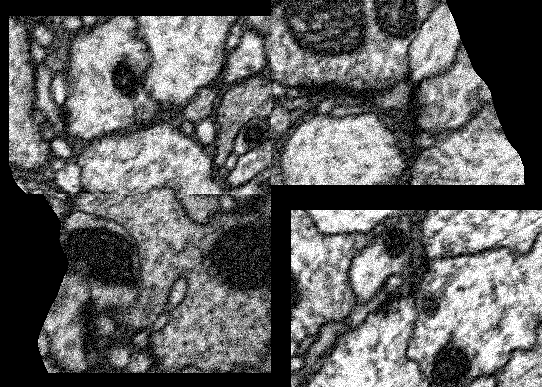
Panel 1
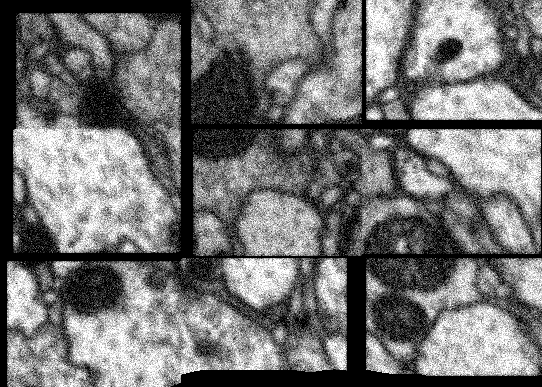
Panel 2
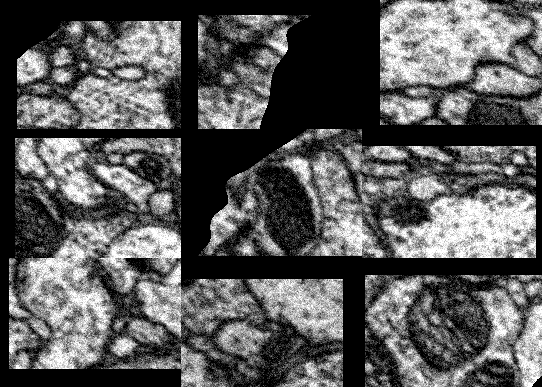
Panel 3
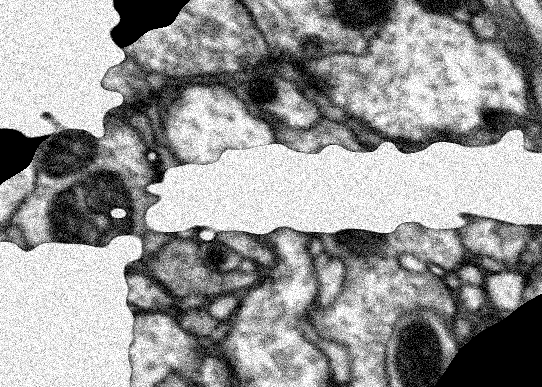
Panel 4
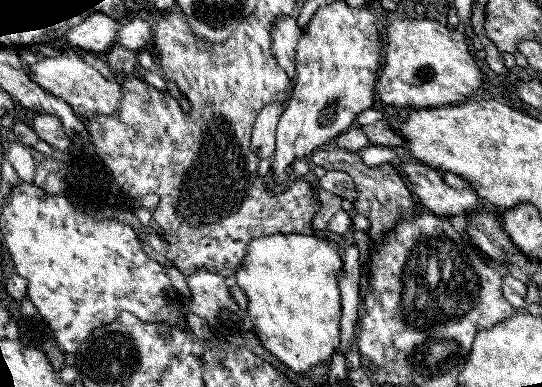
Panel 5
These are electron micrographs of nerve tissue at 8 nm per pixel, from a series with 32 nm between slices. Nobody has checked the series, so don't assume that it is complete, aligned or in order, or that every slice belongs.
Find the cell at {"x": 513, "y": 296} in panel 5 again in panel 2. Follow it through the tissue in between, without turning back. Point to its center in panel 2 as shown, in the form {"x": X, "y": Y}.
{"x": 489, "y": 279}

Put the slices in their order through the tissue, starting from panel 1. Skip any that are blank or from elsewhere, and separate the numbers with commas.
1, 3, 4, 2, 5

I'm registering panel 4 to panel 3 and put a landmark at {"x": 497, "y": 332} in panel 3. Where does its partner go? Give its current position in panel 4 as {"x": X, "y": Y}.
{"x": 45, "y": 203}

